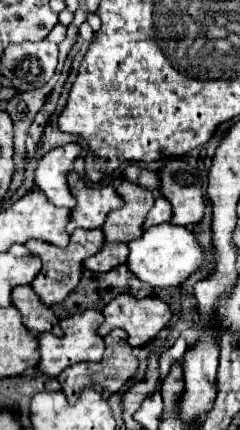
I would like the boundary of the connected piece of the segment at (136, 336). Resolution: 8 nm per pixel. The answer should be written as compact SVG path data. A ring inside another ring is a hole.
M119 295L103 309L103 315L105 321L99 327L99 335L107 335L113 329L125 329L131 347L145 347L169 325L173 309L159 297L137 299Z

